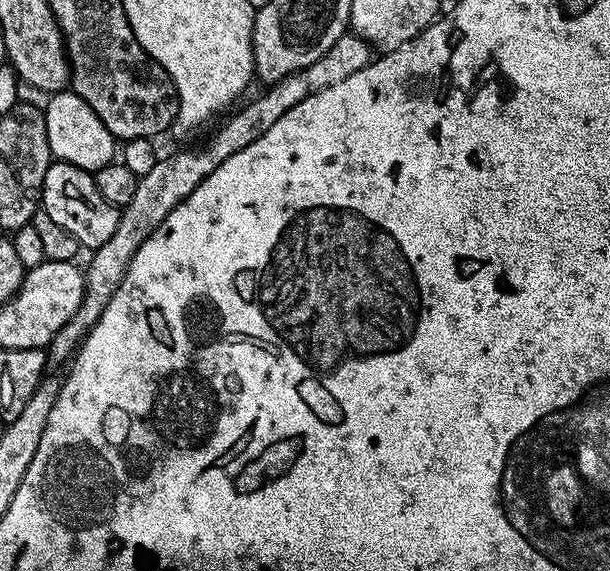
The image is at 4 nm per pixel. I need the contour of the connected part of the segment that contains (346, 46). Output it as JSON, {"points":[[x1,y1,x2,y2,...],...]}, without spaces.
{"points":[[346,33,338,37,338,41,334,41,334,45,330,45,328,52,318,57,314,65,293,75,287,75,278,83,271,84,265,90,268,91,265,95,250,100,241,111,233,110,231,112,233,115,201,147,196,147,193,151,176,151,165,159,157,158,152,164,150,173,139,176,138,189,134,189,134,197,130,197,130,201,120,212,118,229,114,229,106,245,95,248,89,254,92,256,88,259,88,267,83,268,82,305,78,305,74,317,70,317,70,321,66,321,66,325,62,325,62,329,58,329,58,333,54,333,54,337,48,342,47,366,60,367,64,362,65,366,73,358,85,335,98,321,98,317,106,313,106,305,110,305,110,297,114,297,118,285,122,285,122,277,126,277,126,269,134,253,138,253,142,241,146,241,146,237,150,237,150,233,154,233,154,229,158,229,158,225,166,221,170,212,186,197,190,197,190,193,194,193,194,189,198,189,198,185,202,185,202,181,206,181,206,177,210,177,210,173,214,173,214,169,218,169,222,161,232,159,234,153,258,141,258,137,262,137,262,133,266,133,266,129,270,129,270,125,274,125,274,121,278,121,282,113,294,109,298,101,322,89,330,89,330,85,338,85,338,81,350,77,350,73,358,73,358,69,372,62,373,58,374,51,369,43,355,33]]}

